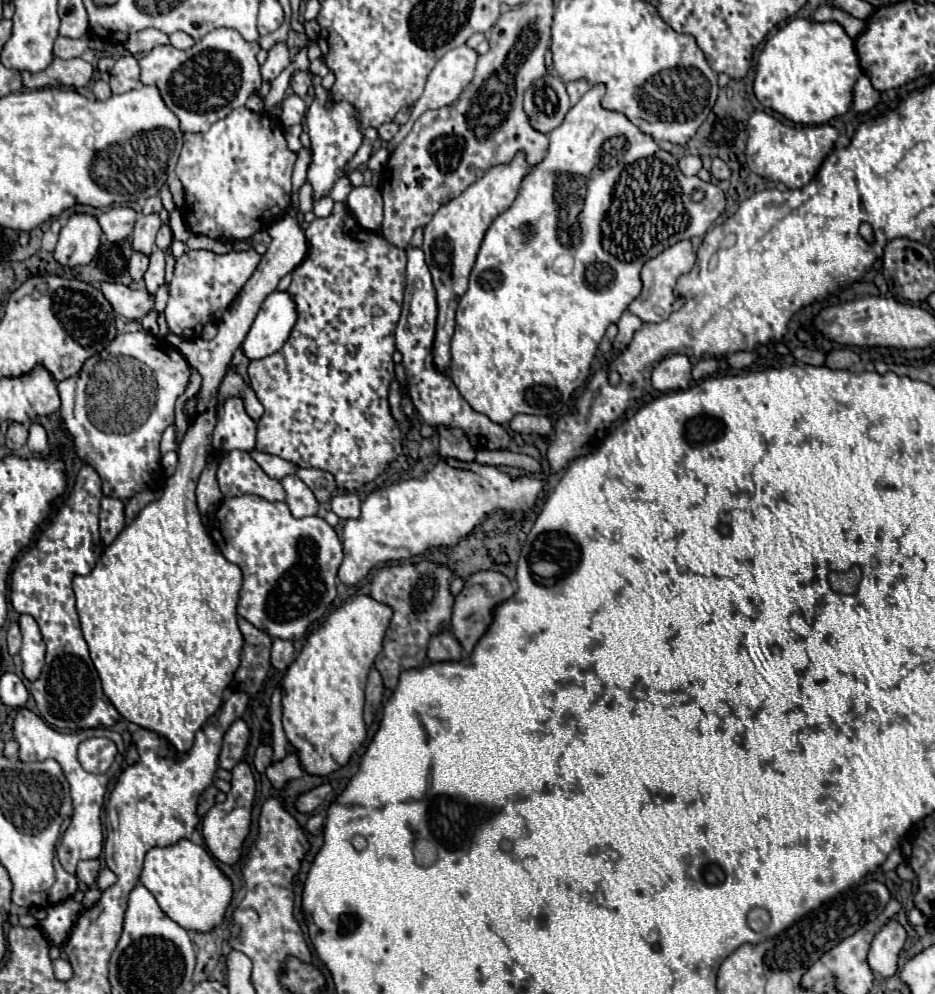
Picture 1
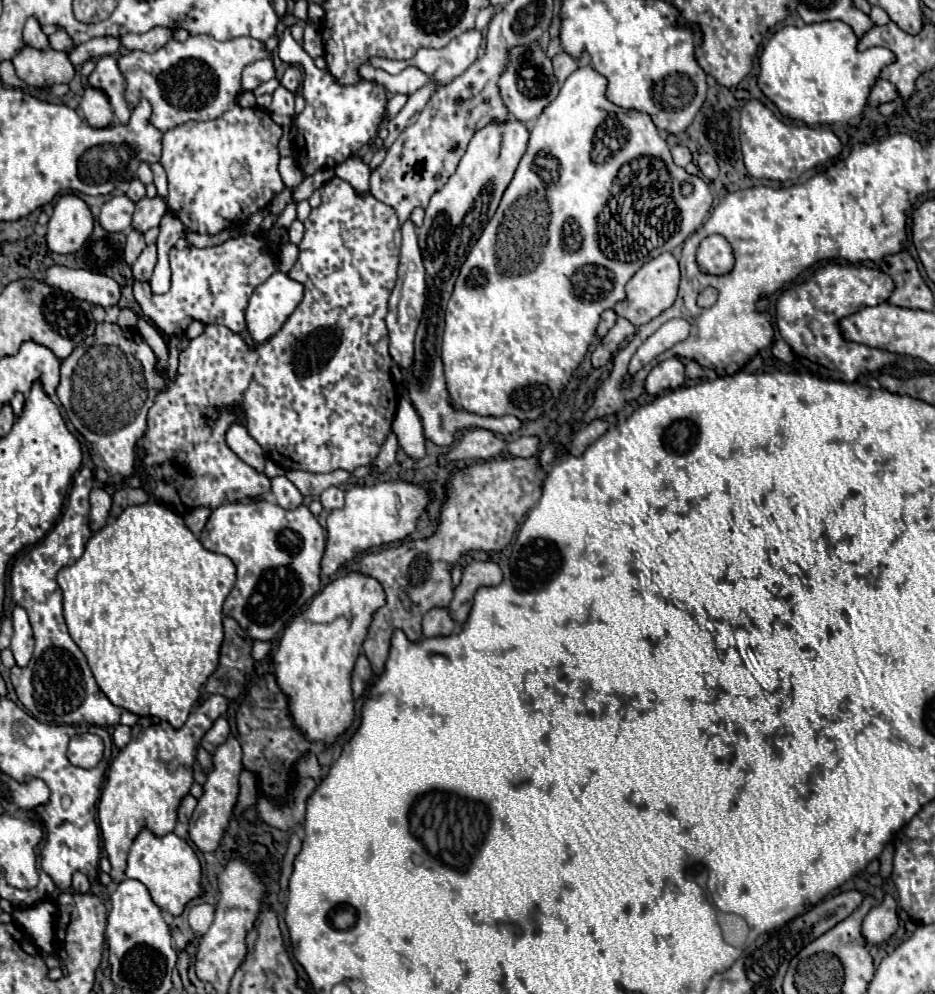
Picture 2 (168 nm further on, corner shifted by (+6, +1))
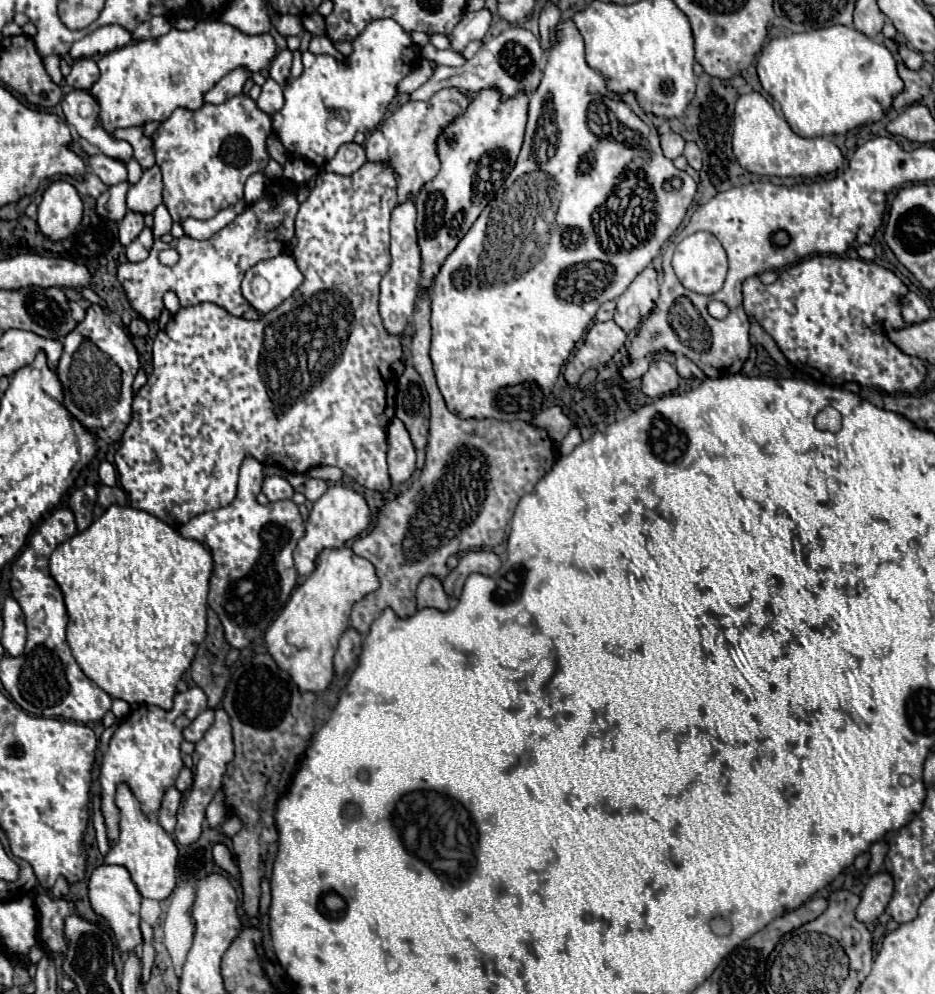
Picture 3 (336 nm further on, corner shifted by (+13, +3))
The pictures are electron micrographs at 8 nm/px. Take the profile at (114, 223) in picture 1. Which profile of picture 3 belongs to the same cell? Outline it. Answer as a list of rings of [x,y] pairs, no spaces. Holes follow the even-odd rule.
[[[119,183],[119,185],[109,187],[97,199],[97,215],[119,223],[125,217],[125,213],[127,213],[127,205],[125,205],[127,189],[129,189],[129,183]]]

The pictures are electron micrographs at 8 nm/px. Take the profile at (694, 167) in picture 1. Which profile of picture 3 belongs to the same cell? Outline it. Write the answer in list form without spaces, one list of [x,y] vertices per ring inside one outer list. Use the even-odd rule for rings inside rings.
[[[667,133],[667,135],[661,135],[661,149],[667,159],[677,159],[679,155],[683,155],[685,141],[677,133]]]

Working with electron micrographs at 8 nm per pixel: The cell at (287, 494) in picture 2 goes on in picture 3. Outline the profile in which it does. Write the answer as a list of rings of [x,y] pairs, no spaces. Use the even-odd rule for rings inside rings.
[[[267,477],[263,481],[263,493],[267,495],[269,501],[279,501],[279,499],[291,499],[293,497],[293,487],[289,485],[287,479],[283,477]]]

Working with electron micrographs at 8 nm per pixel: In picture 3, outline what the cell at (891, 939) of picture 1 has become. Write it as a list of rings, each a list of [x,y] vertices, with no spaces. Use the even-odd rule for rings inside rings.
[[[881,871],[869,879],[863,889],[861,903],[857,907],[857,919],[861,923],[875,923],[879,915],[885,911],[889,897],[893,893],[893,879],[889,873]]]

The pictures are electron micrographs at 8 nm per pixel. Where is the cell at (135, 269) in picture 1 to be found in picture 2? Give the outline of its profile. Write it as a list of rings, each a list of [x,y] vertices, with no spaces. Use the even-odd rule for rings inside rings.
[[[132,229],[132,231],[126,235],[126,249],[124,249],[124,253],[126,253],[126,263],[132,265],[132,263],[138,259],[138,255],[142,253],[144,247],[146,247],[144,235],[142,235],[138,229]]]

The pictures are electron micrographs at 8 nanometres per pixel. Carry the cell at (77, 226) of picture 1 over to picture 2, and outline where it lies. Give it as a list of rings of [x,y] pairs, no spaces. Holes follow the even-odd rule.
[[[74,193],[62,195],[46,225],[46,243],[54,253],[78,251],[92,233],[94,217],[88,205]]]

